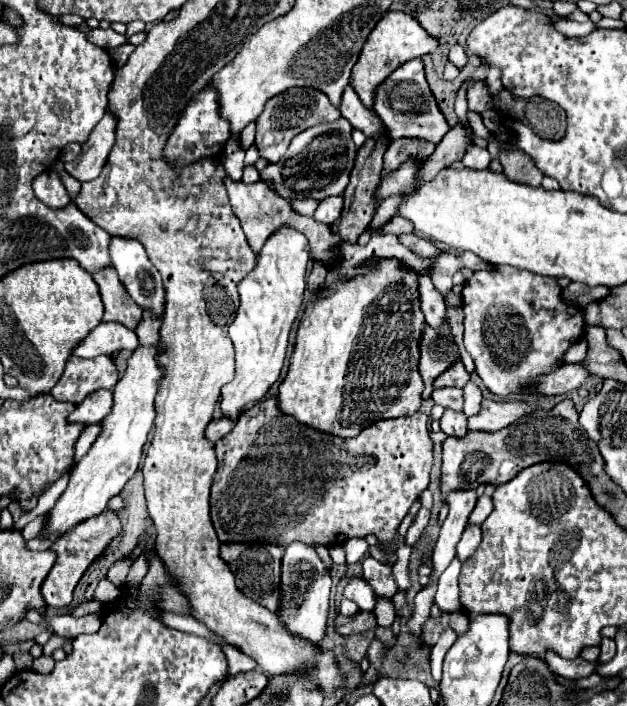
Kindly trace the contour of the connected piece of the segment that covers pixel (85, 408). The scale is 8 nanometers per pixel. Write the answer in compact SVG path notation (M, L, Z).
M96 390L76 406L76 412L72 412L70 420L82 424L98 424L108 416L108 412L112 412L112 404L112 390Z

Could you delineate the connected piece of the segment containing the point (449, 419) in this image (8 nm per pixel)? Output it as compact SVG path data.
M444 412L444 416L440 418L440 428L446 436L454 436L454 438L464 438L468 434L468 418L464 416L464 412Z

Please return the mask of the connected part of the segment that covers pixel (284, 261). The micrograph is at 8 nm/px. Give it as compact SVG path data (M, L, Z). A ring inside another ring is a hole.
M280 228L274 236L270 236L270 240L264 244L262 252L258 254L256 268L238 284L240 306L238 306L234 322L230 324L230 338L236 348L236 374L234 374L234 380L222 388L220 410L222 410L224 418L236 422L240 418L240 414L250 404L262 400L266 396L266 392L270 390L270 386L280 378L282 362L284 362L286 348L288 348L288 334L298 316L298 310L300 310L302 298L304 298L304 290L306 290L304 272L306 272L308 260L310 260L310 252L308 252L306 236L292 228Z

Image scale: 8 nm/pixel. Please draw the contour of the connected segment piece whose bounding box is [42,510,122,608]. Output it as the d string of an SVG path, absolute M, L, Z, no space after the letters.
M106 510L104 514L86 520L84 524L78 524L72 534L64 534L62 538L56 540L56 544L52 546L52 552L56 552L56 564L50 570L48 578L42 584L42 596L46 600L48 606L52 608L62 608L68 606L72 602L72 592L78 584L78 580L84 576L84 572L88 570L88 566L100 558L100 554L104 554L104 550L108 548L108 544L122 532L122 524L120 518L112 512Z

